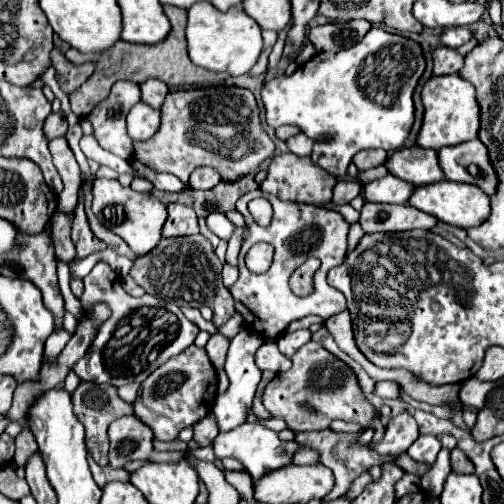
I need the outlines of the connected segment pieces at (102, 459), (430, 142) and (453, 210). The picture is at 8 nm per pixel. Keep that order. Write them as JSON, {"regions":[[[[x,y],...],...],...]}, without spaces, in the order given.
{"regions":[[[[81,382],[79,388],[73,394],[73,410],[75,416],[79,418],[79,422],[85,426],[85,442],[87,442],[87,450],[93,454],[95,462],[99,466],[107,466],[109,458],[109,438],[107,438],[107,428],[115,418],[127,416],[133,412],[133,404],[123,402],[117,394],[117,388],[111,384],[93,384],[93,382]]],[[[459,74],[429,78],[421,90],[421,102],[425,112],[423,112],[423,124],[417,136],[419,146],[439,150],[443,146],[455,146],[477,138],[479,106],[475,104],[475,86],[471,86]]],[[[441,180],[429,186],[417,186],[409,198],[409,204],[419,208],[421,212],[435,216],[437,220],[445,224],[459,226],[459,228],[479,226],[483,224],[483,220],[487,220],[491,212],[489,196],[485,192],[479,192],[479,188],[475,188],[473,184],[459,184],[459,182],[449,182],[449,180]]]]}

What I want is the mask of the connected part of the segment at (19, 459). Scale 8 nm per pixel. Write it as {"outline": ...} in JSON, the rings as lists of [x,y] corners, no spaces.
{"outline":[[[25,424],[25,430],[15,438],[15,444],[17,444],[15,464],[17,464],[17,468],[23,468],[27,464],[27,460],[37,452],[35,438],[31,436],[31,432],[27,432],[27,424]]]}

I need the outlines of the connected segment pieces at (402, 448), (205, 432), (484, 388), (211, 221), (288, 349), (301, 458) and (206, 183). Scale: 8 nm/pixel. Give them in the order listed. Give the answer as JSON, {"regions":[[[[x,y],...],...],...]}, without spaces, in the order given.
{"regions":[[[[401,412],[393,416],[385,426],[385,436],[381,442],[371,442],[369,448],[377,454],[391,454],[399,456],[407,452],[407,448],[417,440],[419,426],[409,412]]],[[[207,414],[203,420],[199,420],[195,426],[195,442],[199,444],[200,447],[205,447],[212,444],[215,437],[219,434],[219,426],[215,422],[215,416],[213,414]]],[[[469,378],[465,382],[461,382],[461,390],[459,390],[459,398],[463,404],[467,406],[475,406],[475,408],[481,408],[483,406],[483,400],[487,396],[487,392],[497,386],[497,384],[503,384],[503,382],[481,382],[479,378]]],[[[221,212],[209,214],[207,226],[209,226],[209,230],[211,230],[213,234],[217,234],[217,236],[223,238],[223,240],[229,240],[229,236],[231,236],[231,232],[233,232],[233,224],[231,224],[231,222],[227,220],[227,216],[221,214]]],[[[301,328],[301,330],[295,330],[295,332],[289,332],[289,334],[283,334],[277,344],[279,344],[279,350],[283,350],[287,356],[293,356],[303,344],[307,344],[311,340],[311,332],[307,328]]],[[[297,450],[293,454],[293,464],[317,464],[319,454],[313,450]]],[[[199,166],[191,172],[191,178],[189,178],[189,186],[193,190],[211,190],[215,188],[217,184],[221,182],[221,176],[217,170],[213,168],[207,168],[207,166]]]]}

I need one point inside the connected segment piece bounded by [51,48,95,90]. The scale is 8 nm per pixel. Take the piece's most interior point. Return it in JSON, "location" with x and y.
{"location":[70,77]}

